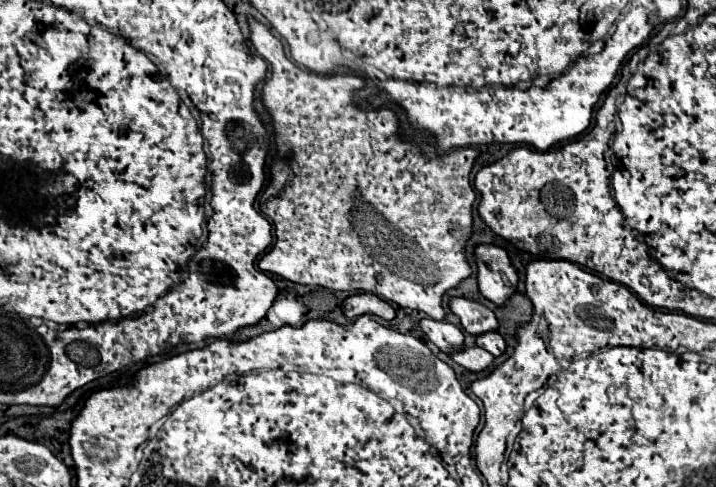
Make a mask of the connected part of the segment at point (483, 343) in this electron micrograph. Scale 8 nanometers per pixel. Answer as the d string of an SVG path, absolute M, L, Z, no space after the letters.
M489 331L489 333L477 335L477 337L475 337L475 343L477 343L481 349L489 351L491 355L495 355L495 357L499 357L499 355L505 351L505 341L503 341L503 337L501 337L497 331Z

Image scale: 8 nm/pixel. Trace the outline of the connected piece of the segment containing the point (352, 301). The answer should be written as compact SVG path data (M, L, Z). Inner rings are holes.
M373 293L349 295L343 301L343 313L349 319L355 319L359 315L377 315L377 317L381 317L385 321L391 321L395 317L393 307L387 301L383 301L377 295L373 295Z

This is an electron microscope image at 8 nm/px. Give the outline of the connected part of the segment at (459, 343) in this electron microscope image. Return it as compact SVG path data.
M421 319L419 321L421 331L445 353L451 349L461 349L463 347L463 333L457 325L453 323L437 323L433 319Z

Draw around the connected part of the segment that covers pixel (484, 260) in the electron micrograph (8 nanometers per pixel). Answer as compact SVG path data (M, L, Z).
M481 243L475 247L475 265L481 295L503 305L517 287L517 271L513 269L507 253L501 247Z

